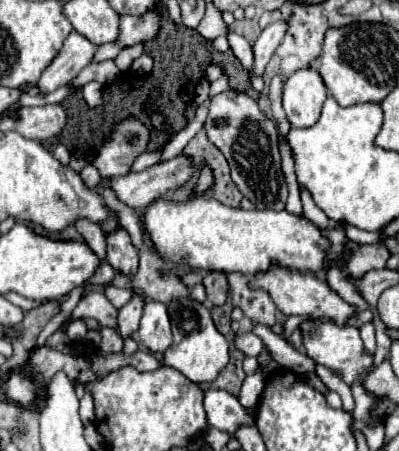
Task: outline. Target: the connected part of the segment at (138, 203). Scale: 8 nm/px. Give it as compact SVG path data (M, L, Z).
M178 154L172 160L158 162L142 172L130 172L128 176L110 178L110 186L116 196L134 210L144 210L150 202L164 196L168 190L178 190L194 174L194 166L188 156Z

